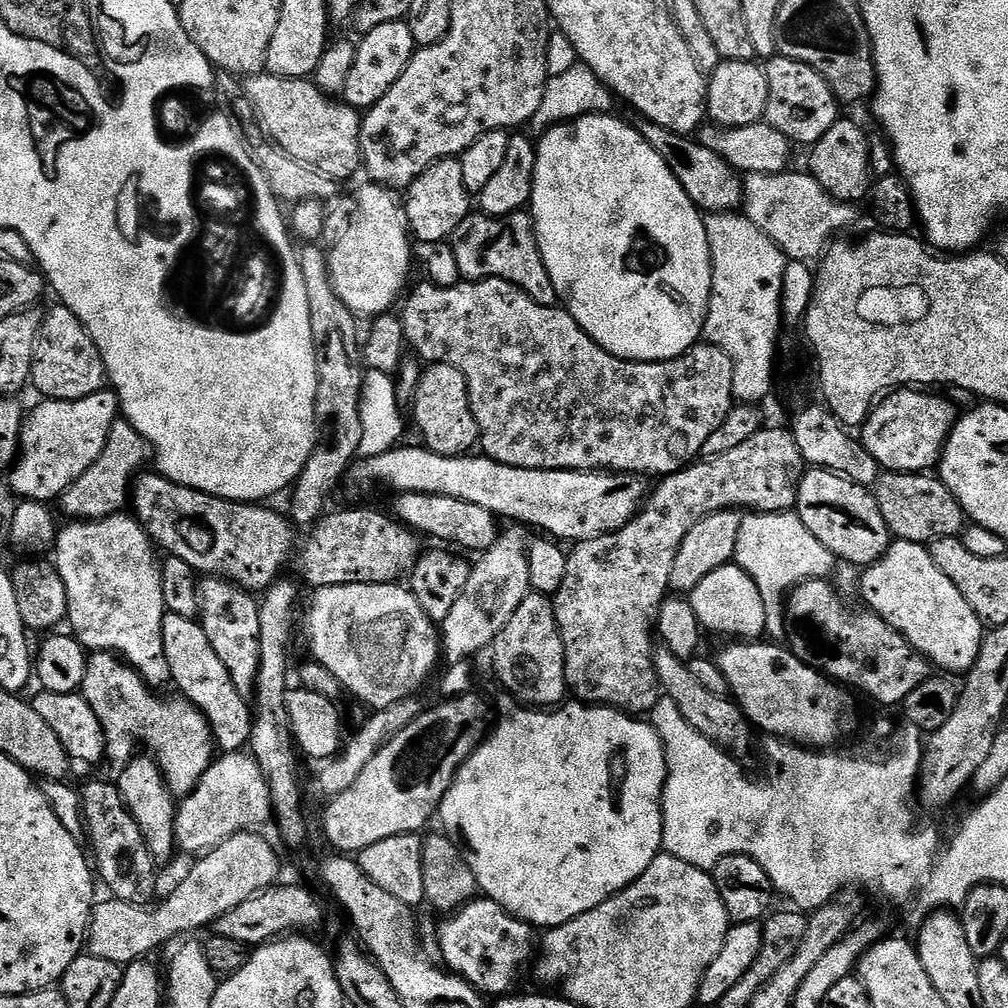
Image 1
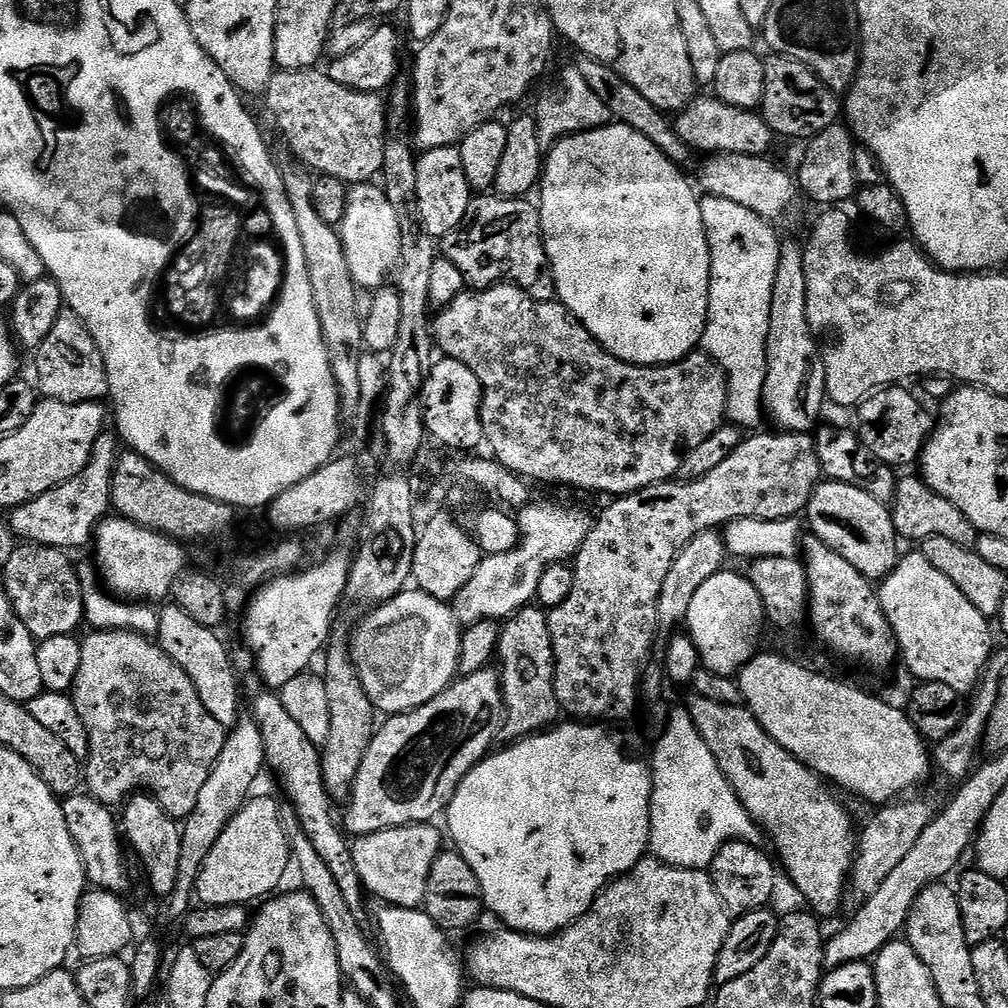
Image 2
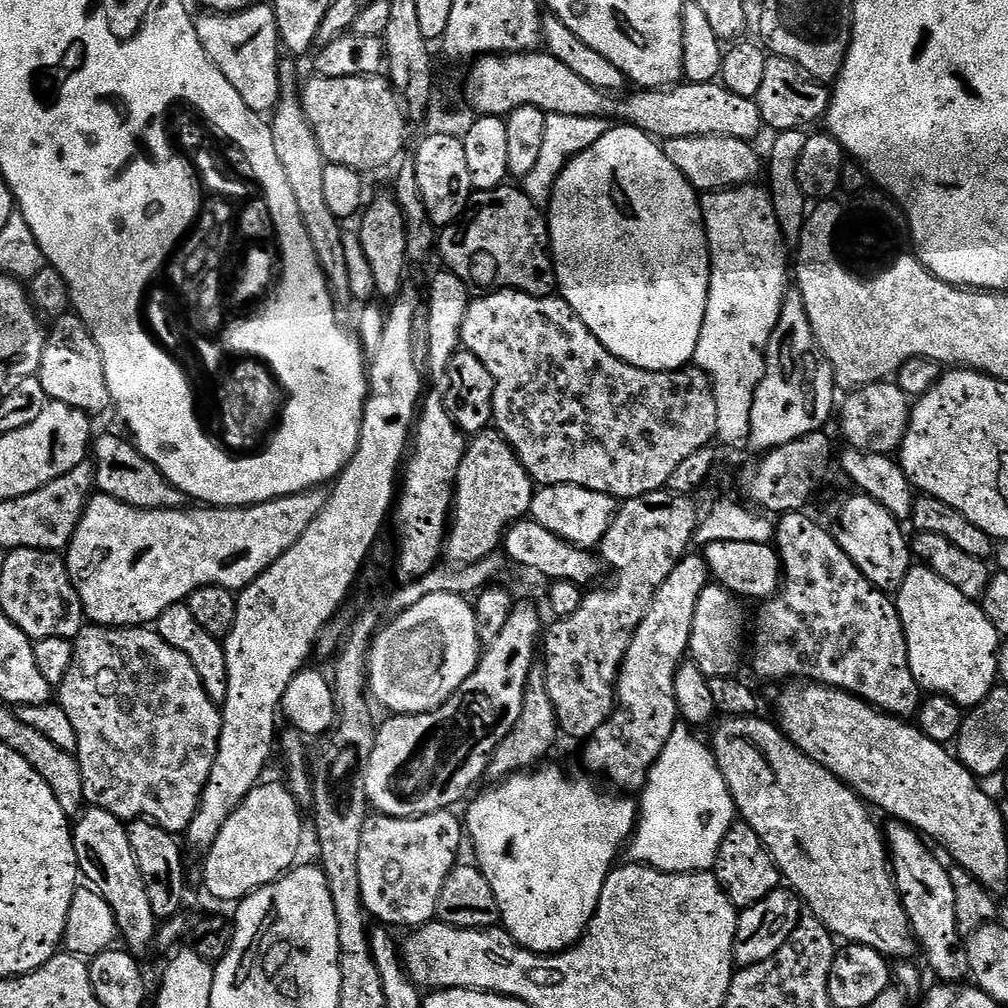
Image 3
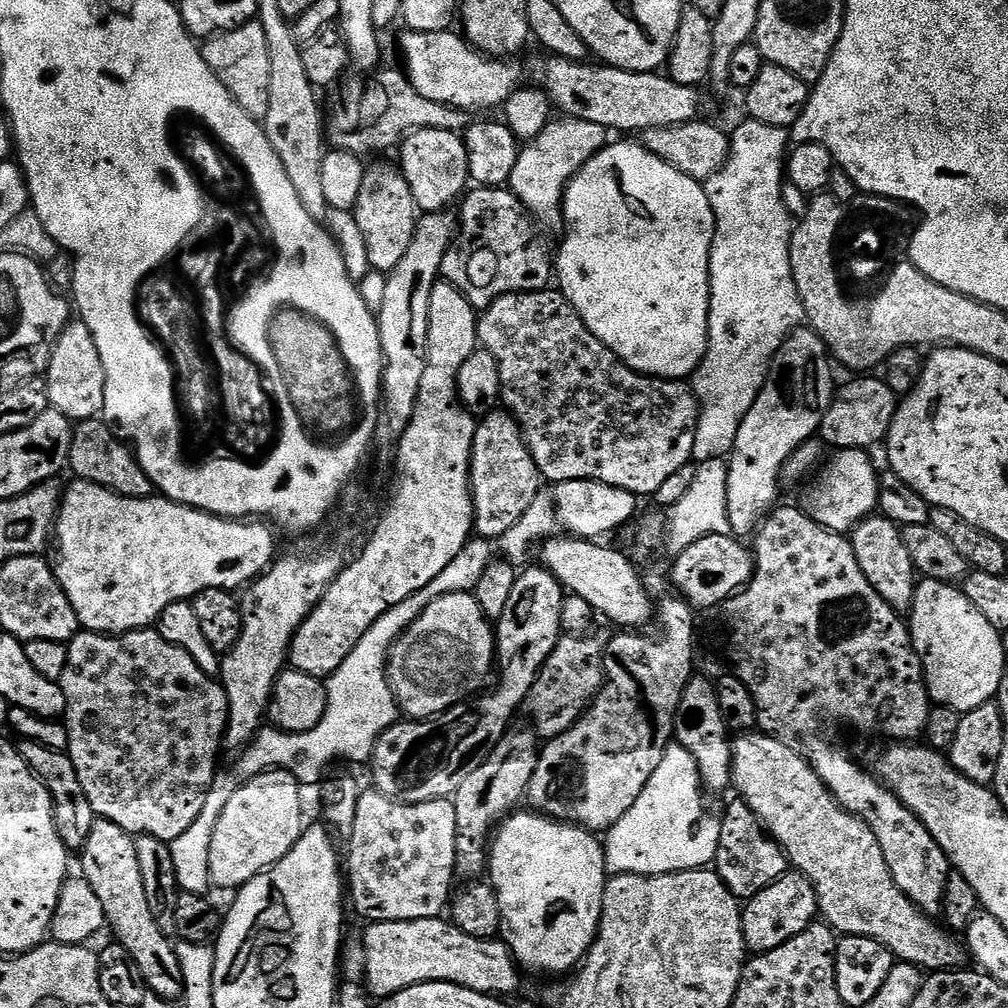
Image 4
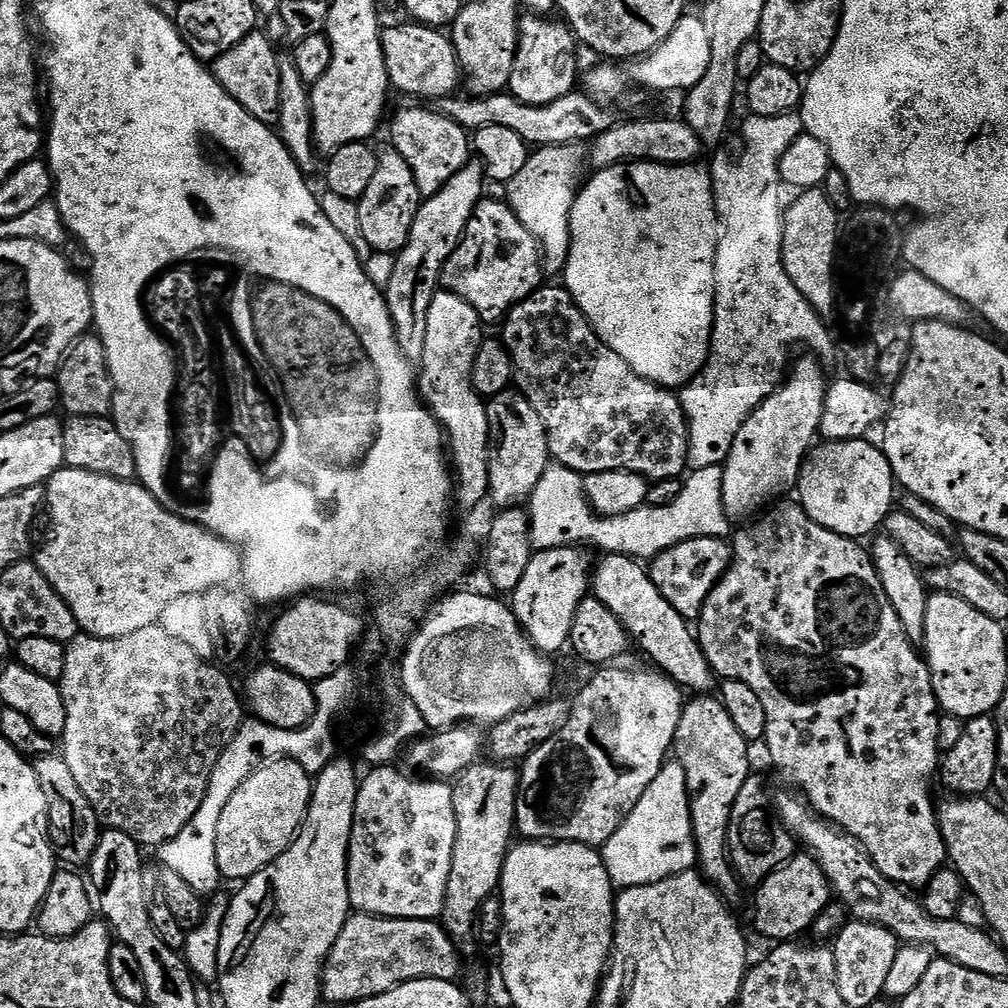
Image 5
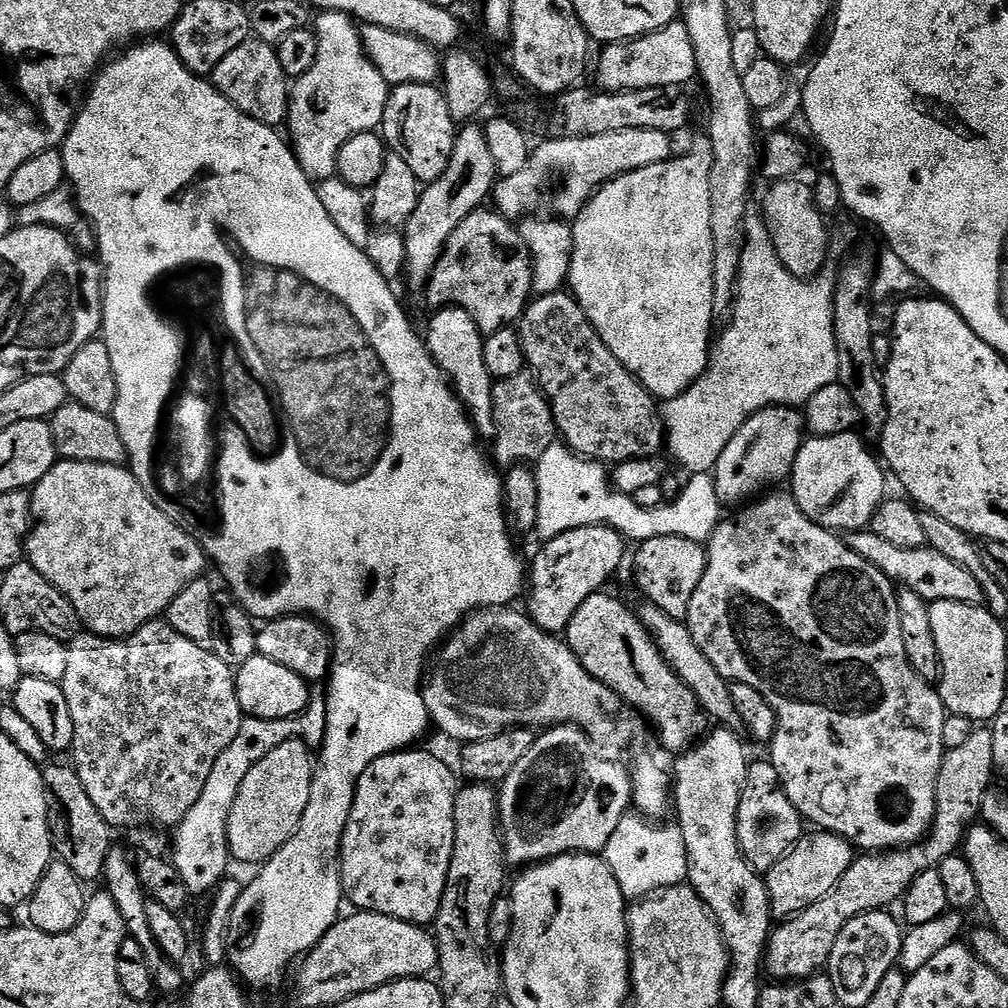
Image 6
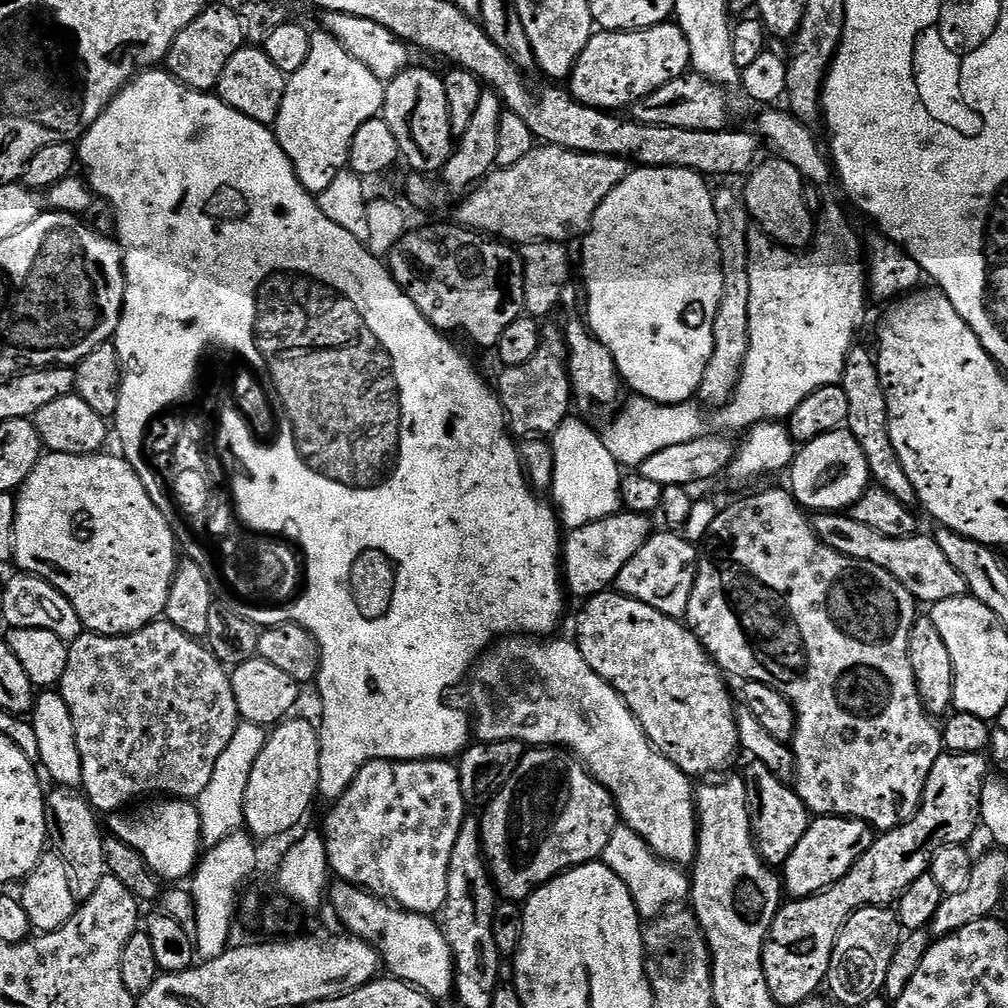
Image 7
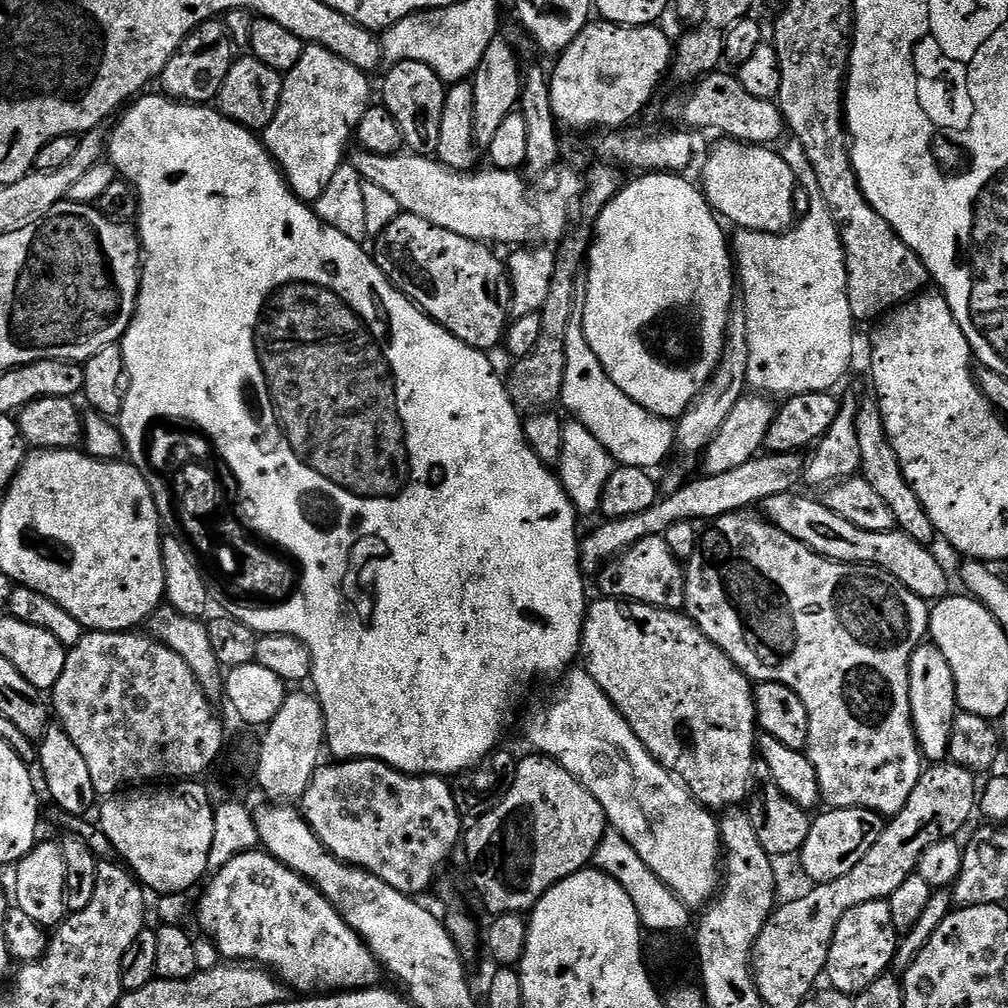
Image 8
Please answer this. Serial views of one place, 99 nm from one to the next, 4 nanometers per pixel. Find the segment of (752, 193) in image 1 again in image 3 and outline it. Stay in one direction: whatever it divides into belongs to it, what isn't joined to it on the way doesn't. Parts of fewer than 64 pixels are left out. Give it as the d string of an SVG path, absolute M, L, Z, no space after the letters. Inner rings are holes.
M699 136L698 138L670 138L663 141L666 158L674 162L684 177L689 180L697 193L718 192L726 188L748 186L756 175L762 172L762 156L752 149L746 140L729 136Z

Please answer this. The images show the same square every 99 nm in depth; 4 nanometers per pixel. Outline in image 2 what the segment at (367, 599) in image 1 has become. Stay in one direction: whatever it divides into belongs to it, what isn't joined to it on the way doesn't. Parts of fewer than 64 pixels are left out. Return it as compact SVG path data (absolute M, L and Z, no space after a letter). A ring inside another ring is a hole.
M405 590L365 616L356 633L351 633L350 647L362 686L377 713L410 712L452 687L458 676L462 625L451 603L419 590Z

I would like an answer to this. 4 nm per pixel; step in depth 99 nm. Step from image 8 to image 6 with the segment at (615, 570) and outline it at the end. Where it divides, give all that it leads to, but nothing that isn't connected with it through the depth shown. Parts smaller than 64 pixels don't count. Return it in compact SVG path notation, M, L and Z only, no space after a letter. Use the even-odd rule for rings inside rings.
M663 536L643 541L637 548L640 549L636 552L636 584L643 599L658 606L658 610L670 618L687 621L690 598L694 598L694 590L698 590L698 582L702 582L702 574L708 565L705 545L681 536Z

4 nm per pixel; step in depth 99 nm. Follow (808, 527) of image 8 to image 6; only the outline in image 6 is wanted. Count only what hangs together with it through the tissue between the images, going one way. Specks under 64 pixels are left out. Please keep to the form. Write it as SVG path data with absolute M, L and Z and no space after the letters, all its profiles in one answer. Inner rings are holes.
M871 530L849 531L846 543L850 550L854 550L854 554L858 554L858 558L866 558L866 562L882 570L882 574L889 576L897 585L914 590L914 594L926 601L949 600L978 605L985 603L984 591L982 586L978 586L978 578L974 578L970 570L962 570L958 562L938 554L938 550L927 546L918 550L902 550L891 542L886 542L886 538L878 538L878 534Z

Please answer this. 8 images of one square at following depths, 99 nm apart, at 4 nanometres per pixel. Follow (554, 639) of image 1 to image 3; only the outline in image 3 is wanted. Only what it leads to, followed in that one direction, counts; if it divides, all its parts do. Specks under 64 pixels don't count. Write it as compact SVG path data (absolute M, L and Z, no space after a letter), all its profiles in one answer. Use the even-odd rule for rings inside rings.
M533 667L522 698L522 714L518 714L514 730L510 730L510 734L506 734L506 738L502 738L502 742L493 750L492 761L489 762L486 773L487 779L499 782L515 776L518 772L535 769L543 761L540 759L555 746L556 736L560 735L560 723L556 720L554 702L550 702L550 694L546 690L543 667Z

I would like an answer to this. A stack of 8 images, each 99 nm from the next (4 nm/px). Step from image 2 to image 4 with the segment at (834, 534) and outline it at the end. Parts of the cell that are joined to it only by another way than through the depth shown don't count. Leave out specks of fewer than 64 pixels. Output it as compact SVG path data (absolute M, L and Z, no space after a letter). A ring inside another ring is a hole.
M872 514L851 530L850 539L854 558L858 558L858 566L862 566L862 574L866 574L866 582L870 582L870 586L874 586L878 594L882 594L882 598L895 612L911 613L918 573L910 553L906 551L901 525L879 514Z

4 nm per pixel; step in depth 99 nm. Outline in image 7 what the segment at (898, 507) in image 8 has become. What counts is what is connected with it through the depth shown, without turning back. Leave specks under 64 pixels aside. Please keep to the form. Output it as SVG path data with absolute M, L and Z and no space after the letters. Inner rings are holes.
M853 346L848 351L844 373L839 382L840 388L846 390L846 399L850 401L850 414L846 428L858 440L858 444L866 456L866 464L869 466L869 474L875 487L894 494L894 498L898 498L898 502L915 509L918 504L916 491L909 476L906 475L906 470L902 470L898 450L894 450L894 442L890 440L886 394L876 369L876 357L869 349L868 352L860 346Z

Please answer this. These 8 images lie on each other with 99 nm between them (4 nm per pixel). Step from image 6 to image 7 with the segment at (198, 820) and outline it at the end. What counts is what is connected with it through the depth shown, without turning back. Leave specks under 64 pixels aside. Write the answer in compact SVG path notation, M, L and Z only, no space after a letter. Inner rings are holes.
M247 722L236 725L234 738L230 738L226 750L222 750L221 756L218 757L218 766L214 766L210 783L198 798L200 838L205 845L211 846L222 842L243 825L244 795L250 770L254 770L254 762L258 762L258 754L262 754L266 741L268 741L268 732L261 725Z

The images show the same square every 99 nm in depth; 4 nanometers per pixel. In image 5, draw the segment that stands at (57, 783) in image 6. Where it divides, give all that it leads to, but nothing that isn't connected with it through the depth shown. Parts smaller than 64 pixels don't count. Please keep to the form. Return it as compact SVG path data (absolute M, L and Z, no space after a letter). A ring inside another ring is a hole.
M63 755L37 756L34 760L34 767L42 790L46 794L50 839L57 857L63 863L65 860L68 863L65 865L68 866L87 865L100 841L102 831L100 817L90 806L86 794L82 794L82 790L78 790L78 782L74 779L70 766L66 766Z

